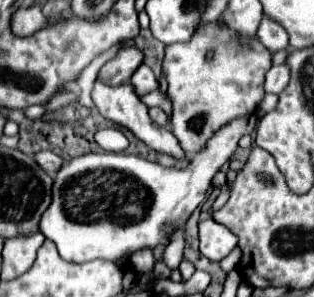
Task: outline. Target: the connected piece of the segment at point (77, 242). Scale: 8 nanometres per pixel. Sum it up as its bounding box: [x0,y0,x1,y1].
[41,116,257,262]

